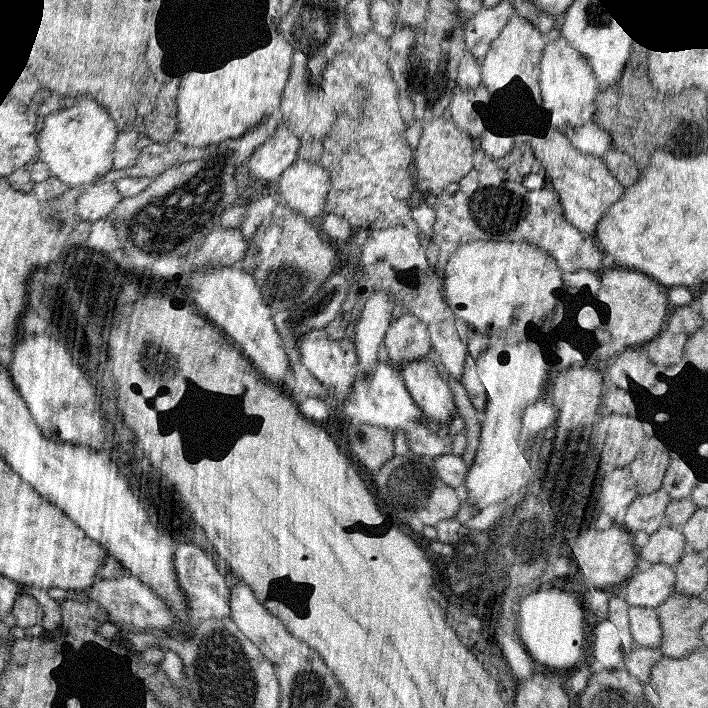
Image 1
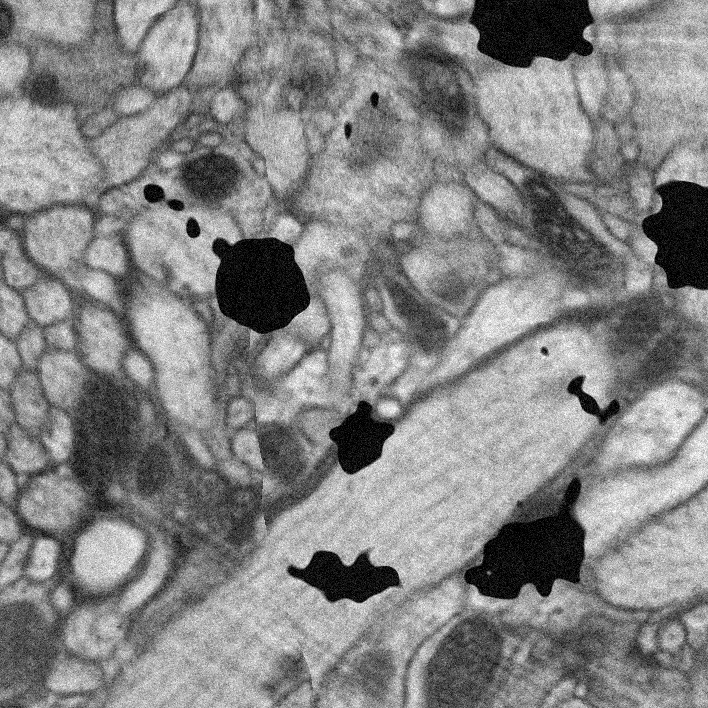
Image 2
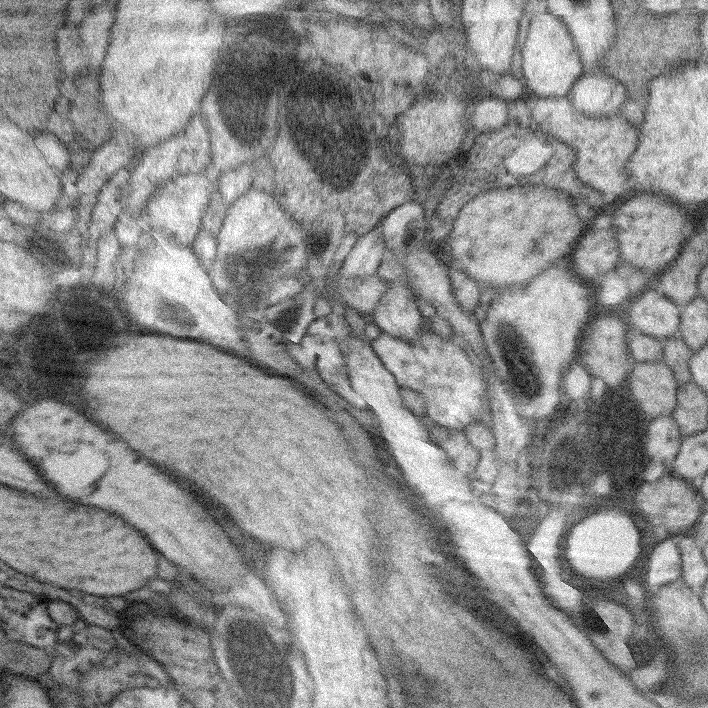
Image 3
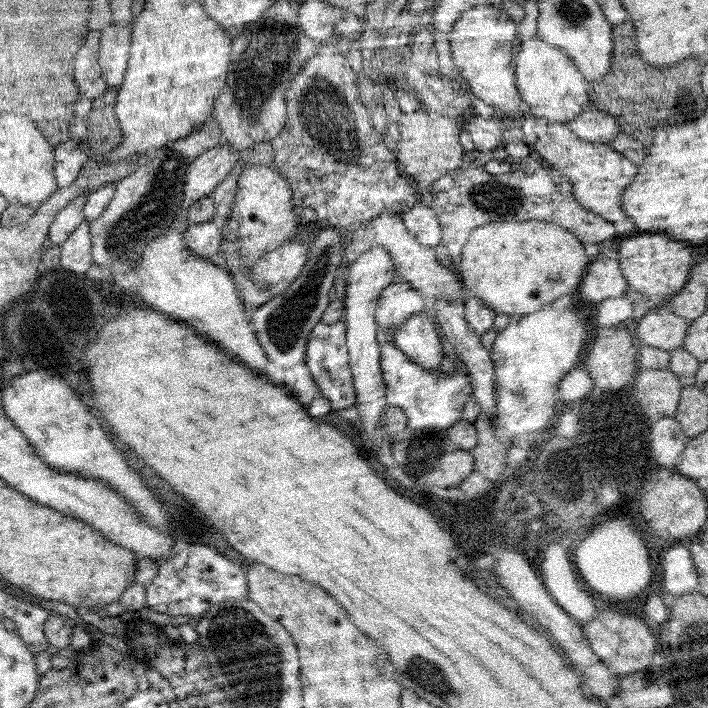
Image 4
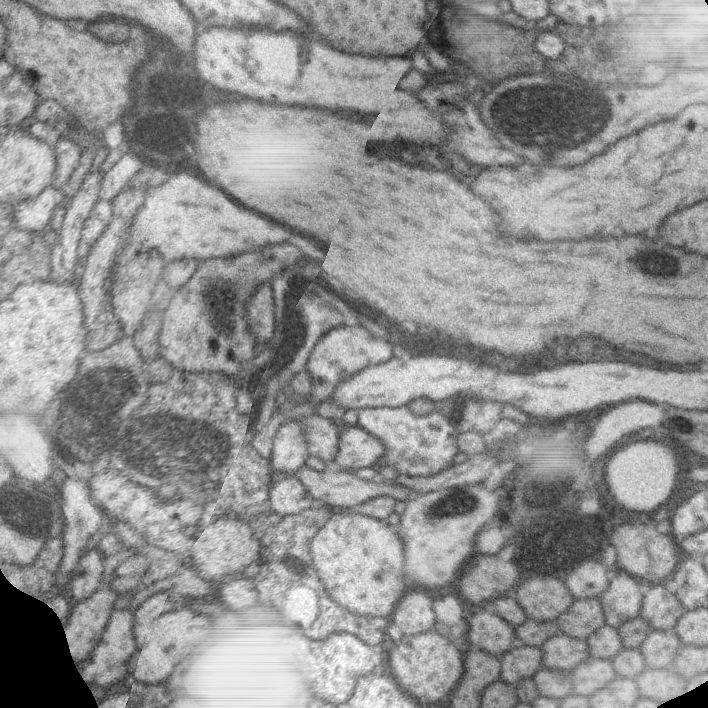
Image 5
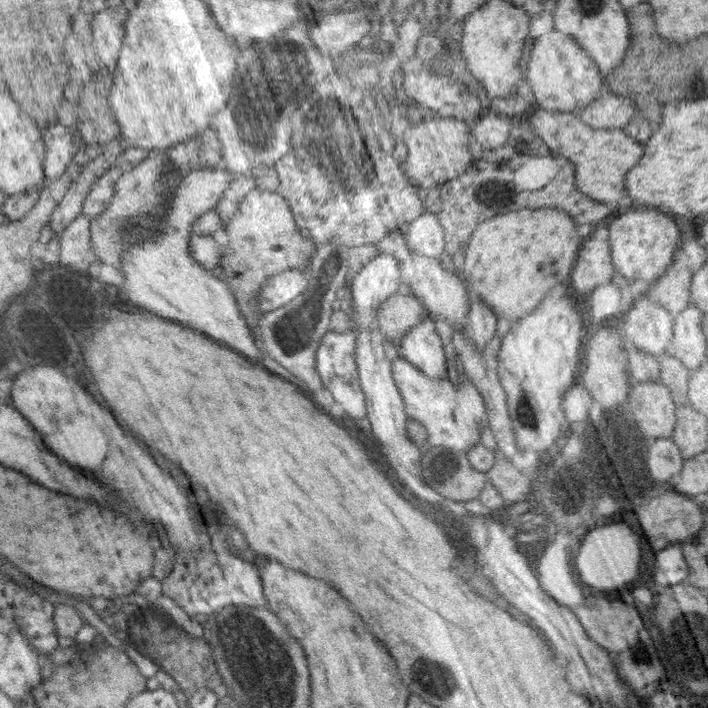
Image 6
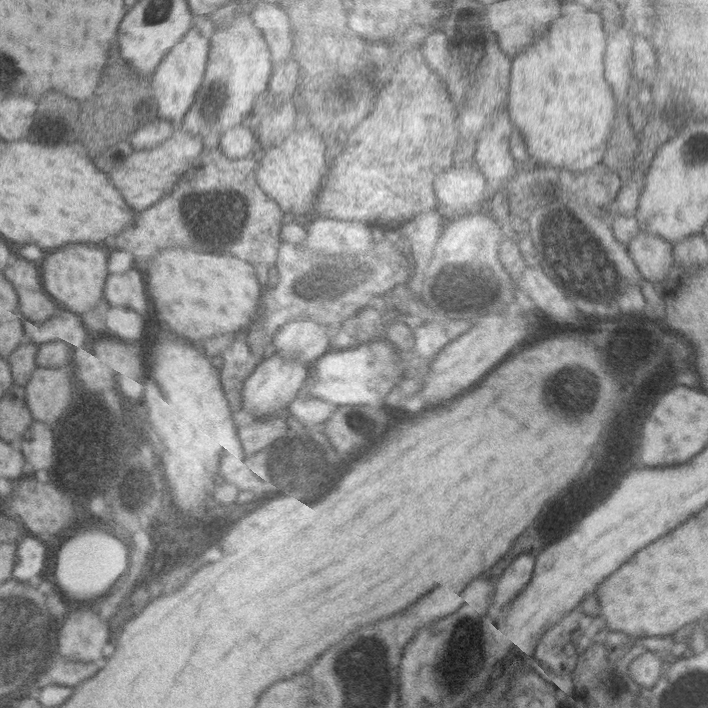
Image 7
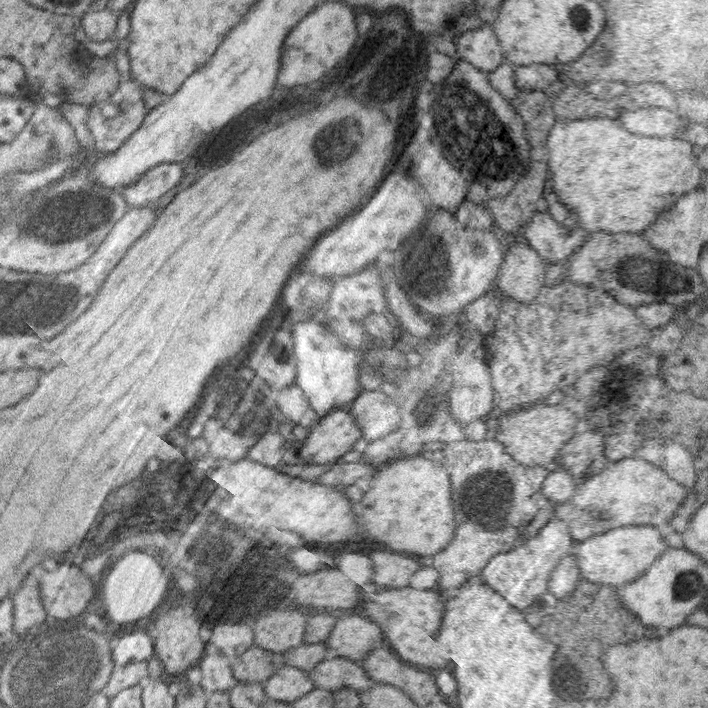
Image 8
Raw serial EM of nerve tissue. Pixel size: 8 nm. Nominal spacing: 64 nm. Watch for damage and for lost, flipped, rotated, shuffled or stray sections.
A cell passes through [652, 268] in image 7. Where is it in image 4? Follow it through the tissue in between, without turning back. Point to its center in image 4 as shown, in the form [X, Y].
[68, 218]

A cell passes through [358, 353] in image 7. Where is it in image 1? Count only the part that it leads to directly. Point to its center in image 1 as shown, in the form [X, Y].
[383, 399]

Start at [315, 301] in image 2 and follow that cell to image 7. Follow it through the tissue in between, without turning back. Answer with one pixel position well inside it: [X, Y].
[300, 343]

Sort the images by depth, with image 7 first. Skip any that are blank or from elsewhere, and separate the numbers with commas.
7, 8, 1, 2, 4, 6, 5, 3

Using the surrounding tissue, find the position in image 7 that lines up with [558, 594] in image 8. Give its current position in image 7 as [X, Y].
[130, 139]

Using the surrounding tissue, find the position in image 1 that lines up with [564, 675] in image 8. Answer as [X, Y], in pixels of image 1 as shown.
[683, 145]

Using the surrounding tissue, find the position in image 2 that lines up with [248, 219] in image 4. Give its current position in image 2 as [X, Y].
[461, 237]

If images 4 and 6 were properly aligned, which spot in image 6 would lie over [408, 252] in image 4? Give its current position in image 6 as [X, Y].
[410, 265]

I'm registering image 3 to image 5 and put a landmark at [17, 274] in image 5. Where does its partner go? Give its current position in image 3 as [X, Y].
[87, 110]

